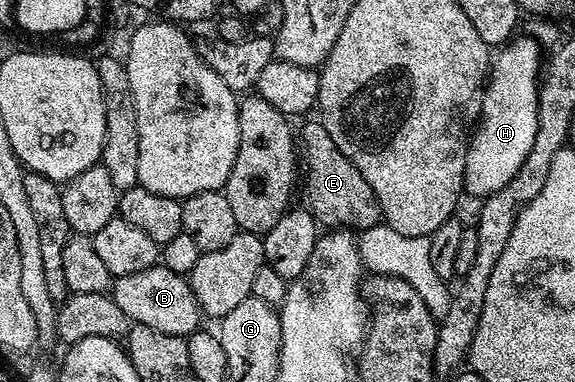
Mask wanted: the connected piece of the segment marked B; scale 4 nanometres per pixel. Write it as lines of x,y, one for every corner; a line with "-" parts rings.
164,266
116,277
111,285
111,295
119,310
123,310
133,324
151,326
151,330
186,338
202,327
203,313
188,279

